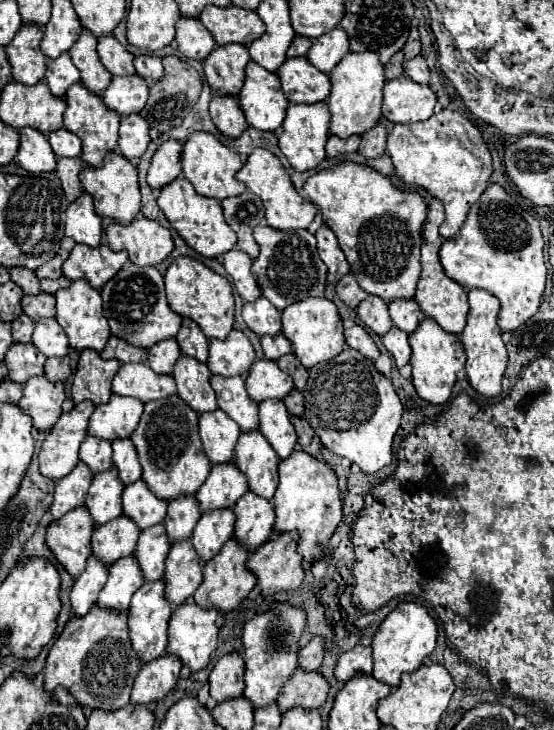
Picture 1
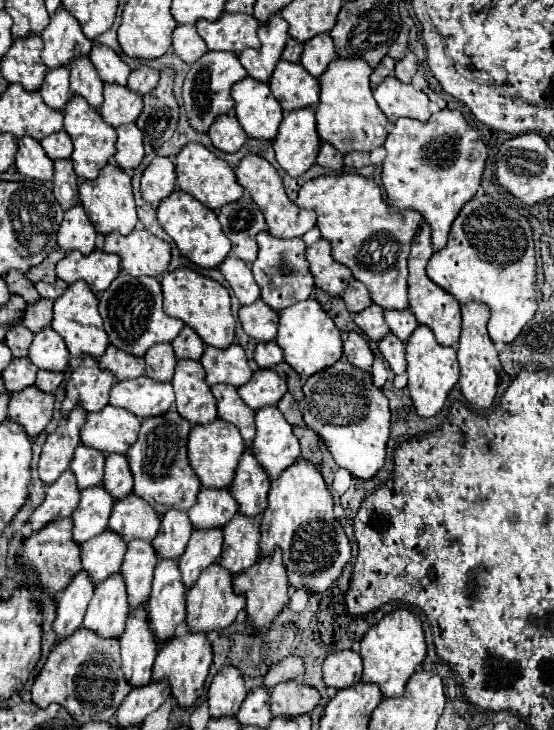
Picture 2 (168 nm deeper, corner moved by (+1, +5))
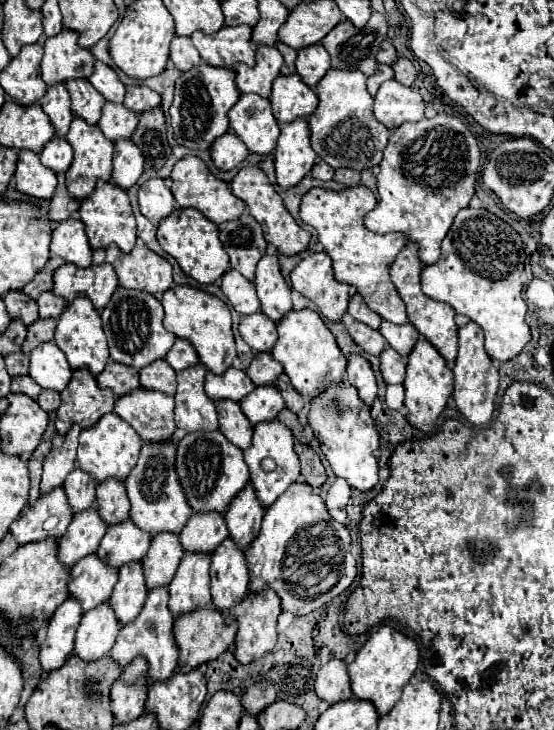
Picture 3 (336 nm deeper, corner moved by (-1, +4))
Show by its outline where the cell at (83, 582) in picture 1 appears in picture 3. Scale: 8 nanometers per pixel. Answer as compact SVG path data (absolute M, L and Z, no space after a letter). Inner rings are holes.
M67 599L51 617L47 627L47 637L39 651L43 675L65 665L73 651L73 637L81 621L81 605L73 599Z

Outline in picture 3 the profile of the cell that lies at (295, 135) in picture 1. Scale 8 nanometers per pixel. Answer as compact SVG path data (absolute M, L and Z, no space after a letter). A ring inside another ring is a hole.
M295 119L281 125L277 149L273 153L275 177L281 189L295 187L315 163L315 151L309 143L309 127L305 119Z

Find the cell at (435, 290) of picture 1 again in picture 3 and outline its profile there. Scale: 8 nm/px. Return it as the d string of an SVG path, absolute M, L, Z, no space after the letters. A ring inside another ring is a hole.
M407 243L403 247L403 251L397 255L397 259L393 261L391 269L389 269L391 281L397 289L397 293L401 295L405 307L407 307L407 317L409 323L419 331L419 335L423 335L427 341L433 343L435 349L439 349L439 355L445 359L445 363L449 367L455 365L455 357L457 357L457 325L455 325L455 311L445 305L445 303L437 303L429 297L423 295L421 285L419 285L419 275L421 275L421 261L419 261L419 247L415 243Z

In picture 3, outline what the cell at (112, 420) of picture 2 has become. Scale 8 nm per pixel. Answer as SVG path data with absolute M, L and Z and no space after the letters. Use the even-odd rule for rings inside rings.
M107 413L97 421L97 425L81 431L79 449L77 449L77 465L81 467L81 471L89 473L95 483L103 483L105 479L125 481L125 477L137 465L141 447L143 447L143 441L137 437L135 429L127 421L117 417L115 413Z

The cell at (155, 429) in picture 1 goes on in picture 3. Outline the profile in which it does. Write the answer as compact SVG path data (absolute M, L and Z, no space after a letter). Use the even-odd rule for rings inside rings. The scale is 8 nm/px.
M145 443L137 461L137 467L125 479L125 489L131 501L129 519L143 531L157 533L181 533L185 521L191 517L191 509L185 501L183 489L175 473L177 443Z

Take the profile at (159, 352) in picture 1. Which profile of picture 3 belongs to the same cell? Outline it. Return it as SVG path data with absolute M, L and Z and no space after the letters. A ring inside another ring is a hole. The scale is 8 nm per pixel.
M159 359L159 361L153 361L151 365L147 365L145 369L139 371L139 377L141 377L141 387L143 389L153 389L153 391L161 391L161 393L167 393L167 395L173 395L175 393L175 373L173 369L167 365L165 359Z

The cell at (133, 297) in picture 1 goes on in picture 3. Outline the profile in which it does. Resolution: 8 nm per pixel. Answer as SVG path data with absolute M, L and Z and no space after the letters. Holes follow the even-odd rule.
M123 287L113 293L109 305L103 309L103 331L109 341L111 359L135 369L143 369L151 361L163 359L177 339L163 327L163 307L153 295Z

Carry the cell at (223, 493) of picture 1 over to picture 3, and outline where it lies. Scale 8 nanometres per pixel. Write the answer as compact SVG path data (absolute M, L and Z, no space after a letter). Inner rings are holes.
M195 513L179 533L179 543L187 553L213 553L227 539L221 513Z

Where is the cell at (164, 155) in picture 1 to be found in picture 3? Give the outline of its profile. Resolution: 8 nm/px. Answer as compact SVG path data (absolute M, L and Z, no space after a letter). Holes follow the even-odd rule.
M149 179L139 189L139 209L153 225L159 225L159 221L169 217L173 205L175 199L165 179Z

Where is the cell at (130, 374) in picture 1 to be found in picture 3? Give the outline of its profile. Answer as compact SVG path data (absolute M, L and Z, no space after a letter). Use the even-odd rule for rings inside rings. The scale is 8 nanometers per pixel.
M135 389L115 403L115 413L125 419L145 443L171 441L175 435L173 397L161 391Z

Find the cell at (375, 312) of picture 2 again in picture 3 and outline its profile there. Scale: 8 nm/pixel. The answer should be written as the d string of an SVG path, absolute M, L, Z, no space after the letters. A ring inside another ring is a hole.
M351 321L349 327L347 327L347 331L349 331L351 339L363 351L367 351L371 355L379 355L385 349L385 339L381 337L381 333L375 331L375 329L371 329L371 327L367 327L367 325L363 325L363 323L359 323L359 321Z

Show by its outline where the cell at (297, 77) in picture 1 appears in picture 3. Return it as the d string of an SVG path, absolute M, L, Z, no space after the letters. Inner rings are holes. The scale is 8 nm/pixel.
M279 75L273 81L271 109L279 125L295 121L297 117L309 117L319 99L311 87L307 87L299 75Z

